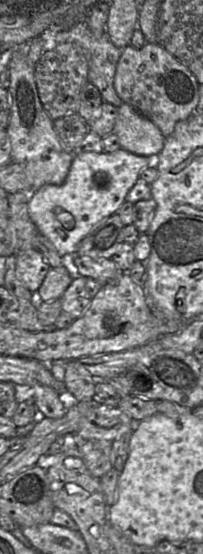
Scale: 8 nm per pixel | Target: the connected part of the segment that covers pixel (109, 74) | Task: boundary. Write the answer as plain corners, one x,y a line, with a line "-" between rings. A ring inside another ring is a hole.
85,21
55,35
55,42
76,43
88,61
88,80
99,90
102,99
119,108
123,103
114,88
117,63
123,49
116,47
105,33
95,36

